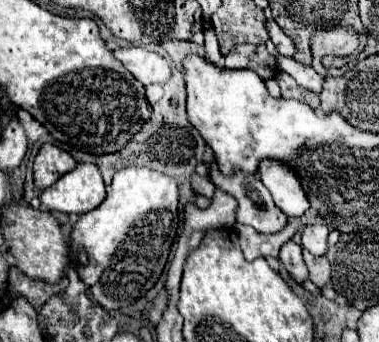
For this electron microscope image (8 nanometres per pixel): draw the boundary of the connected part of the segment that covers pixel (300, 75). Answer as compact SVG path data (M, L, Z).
M269 39L266 42L266 48L277 61L277 67L285 73L289 73L291 77L295 77L295 81L301 85L301 87L307 87L311 89L313 93L319 93L321 91L321 85L323 85L323 77L319 77L319 73L313 69L313 67L307 67L307 65L301 65L297 61L293 61L291 57L283 57L279 55L275 45Z

